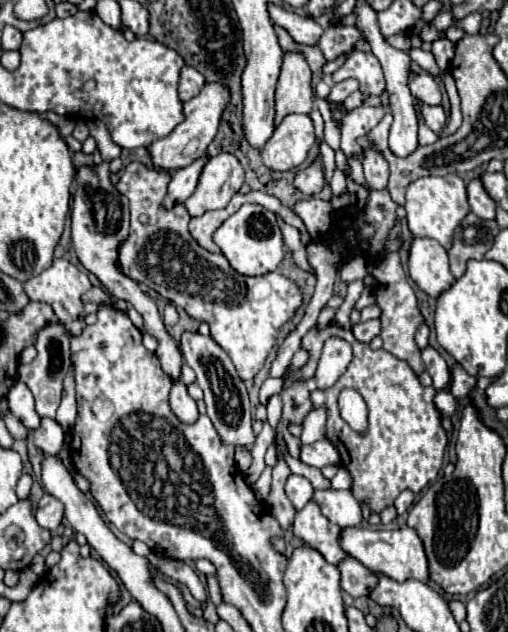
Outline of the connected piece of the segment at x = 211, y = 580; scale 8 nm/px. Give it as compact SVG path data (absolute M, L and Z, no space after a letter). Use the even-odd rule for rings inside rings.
M208 575L206 577L207 580L207 590L208 590L208 597L214 603L214 605L220 605L223 602L222 594L220 591L219 583L216 576Z

